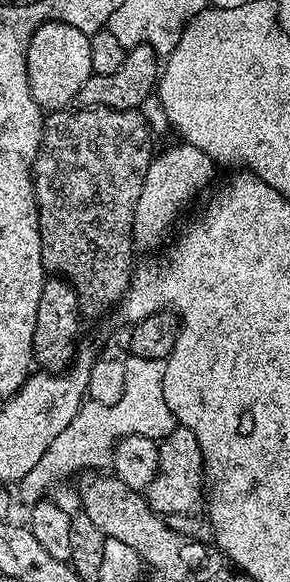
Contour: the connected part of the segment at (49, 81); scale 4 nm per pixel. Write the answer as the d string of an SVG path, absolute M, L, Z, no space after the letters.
M68 19L47 21L34 31L26 51L26 75L30 83L30 95L34 95L41 110L59 111L75 102L78 91L82 91L82 83L86 83L86 79L93 75L91 42L91 36L81 26Z

